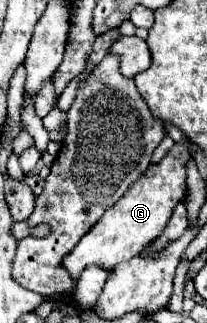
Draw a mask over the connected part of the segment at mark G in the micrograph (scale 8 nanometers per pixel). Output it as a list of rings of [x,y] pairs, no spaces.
[[[187,140],[175,144],[159,164],[151,164],[147,172],[131,184],[131,188],[117,204],[105,210],[99,222],[79,240],[73,252],[69,252],[61,262],[61,266],[73,280],[79,280],[81,272],[91,264],[99,264],[105,270],[113,270],[117,264],[137,256],[141,248],[145,248],[155,236],[161,234],[161,230],[169,222],[173,206],[181,200],[181,194],[185,194],[185,162],[189,160],[189,156],[191,150]]]

